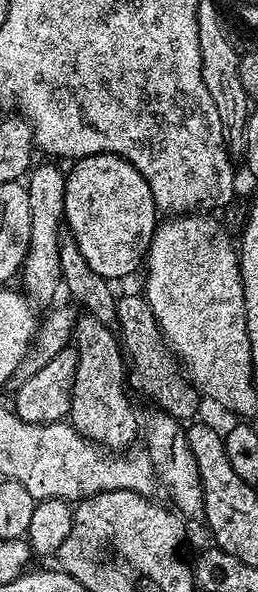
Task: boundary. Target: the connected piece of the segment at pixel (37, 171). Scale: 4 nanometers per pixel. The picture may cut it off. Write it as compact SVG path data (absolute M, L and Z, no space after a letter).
M51 160L34 167L26 175L25 185L29 196L29 208L31 209L31 246L27 249L27 258L23 261L21 279L22 289L26 297L32 303L56 301L55 293L60 292L62 278L59 248L59 235L63 222L63 209L65 208L65 180L66 173L54 166Z

